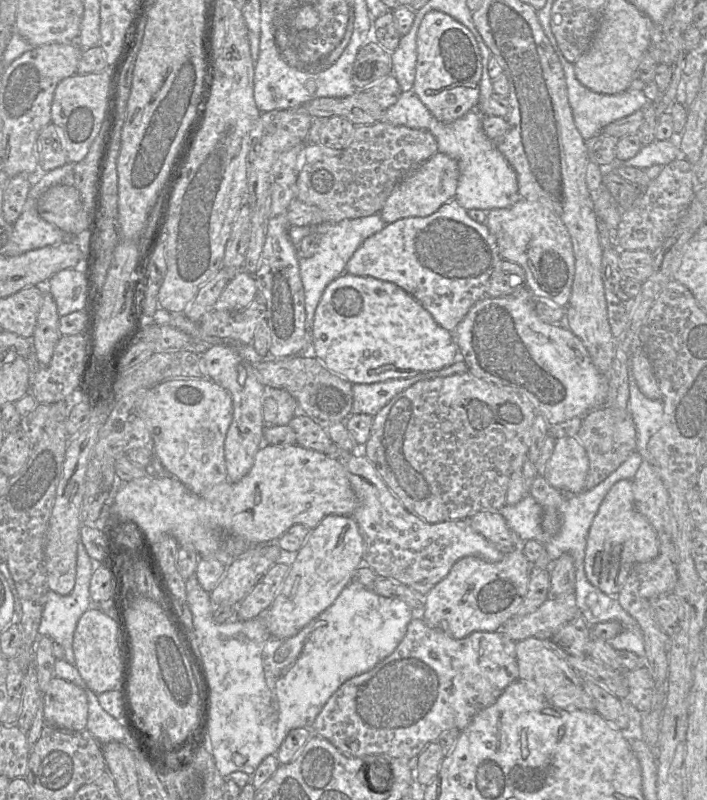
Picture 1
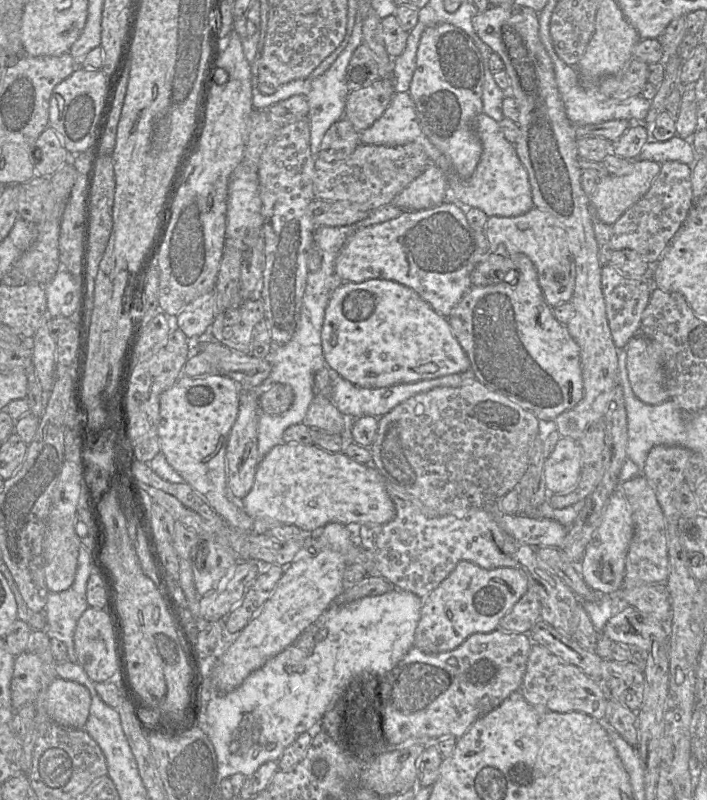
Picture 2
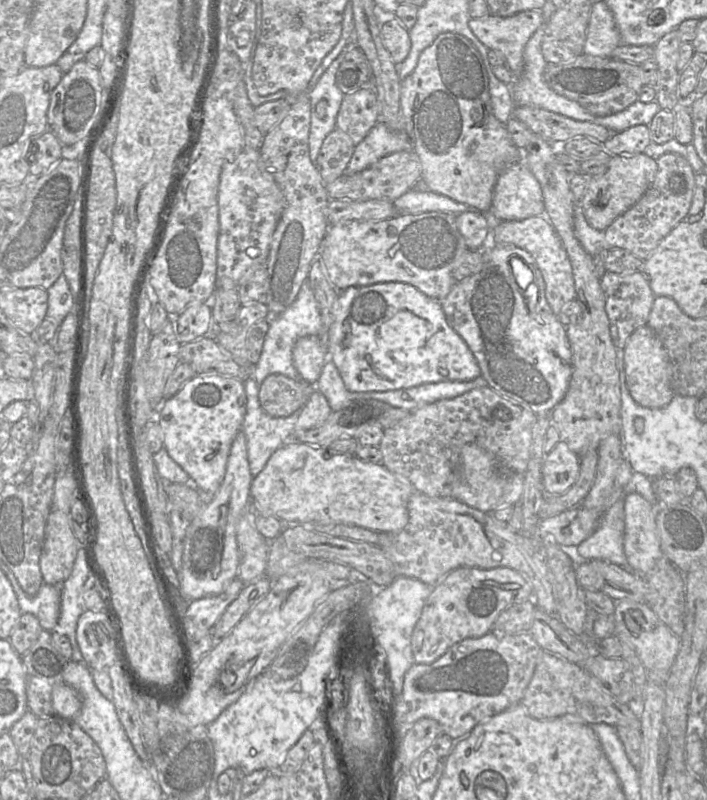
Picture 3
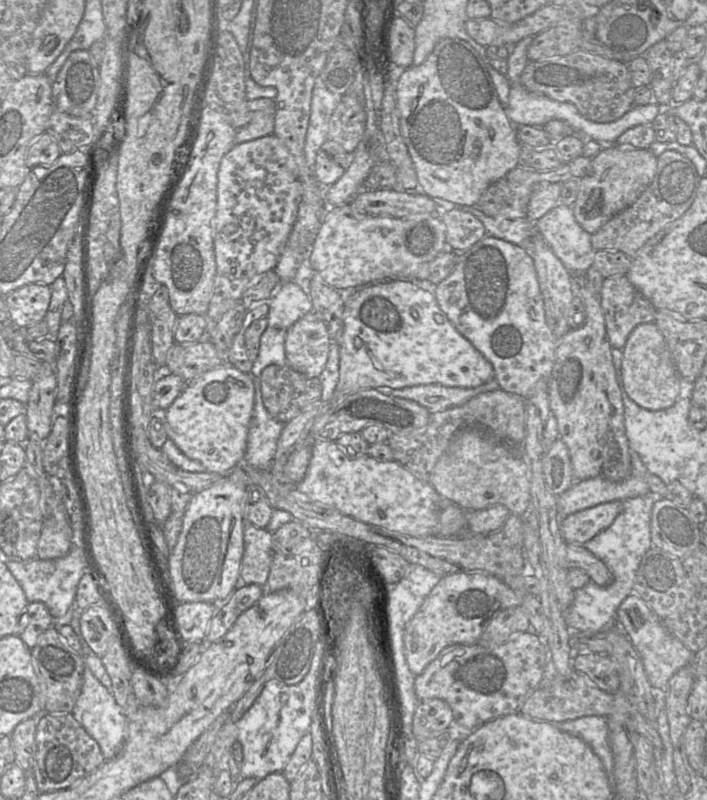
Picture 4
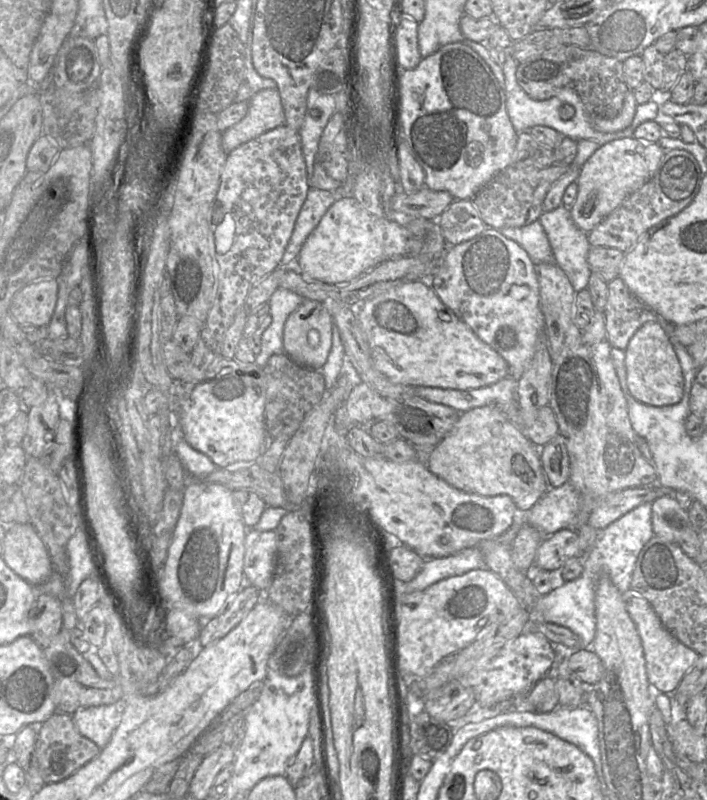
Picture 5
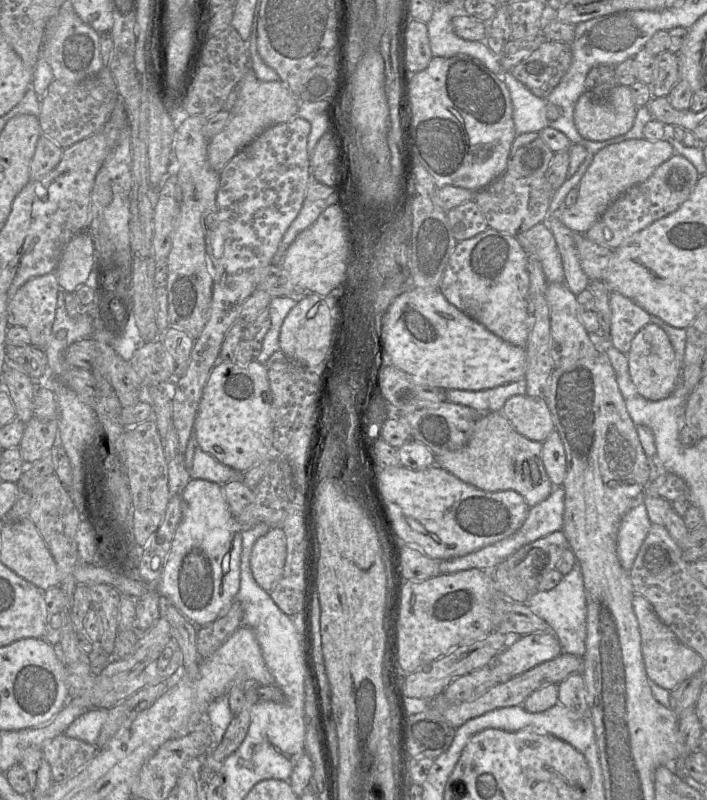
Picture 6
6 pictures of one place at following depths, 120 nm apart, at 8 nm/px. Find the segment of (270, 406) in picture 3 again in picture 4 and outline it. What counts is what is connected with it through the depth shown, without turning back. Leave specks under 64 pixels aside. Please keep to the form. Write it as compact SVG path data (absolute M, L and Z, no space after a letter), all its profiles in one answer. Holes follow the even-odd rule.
M268 365L260 377L263 403L269 414L284 425L301 414L311 404L319 404L322 384L319 378L310 378L287 365Z

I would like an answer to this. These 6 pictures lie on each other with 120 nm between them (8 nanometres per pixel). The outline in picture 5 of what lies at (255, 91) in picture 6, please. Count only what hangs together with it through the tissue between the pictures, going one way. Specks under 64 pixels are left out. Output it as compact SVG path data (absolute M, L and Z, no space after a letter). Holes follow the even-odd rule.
M277 88L255 93L248 103L246 116L222 133L222 148L226 154L261 134L285 124L284 110Z

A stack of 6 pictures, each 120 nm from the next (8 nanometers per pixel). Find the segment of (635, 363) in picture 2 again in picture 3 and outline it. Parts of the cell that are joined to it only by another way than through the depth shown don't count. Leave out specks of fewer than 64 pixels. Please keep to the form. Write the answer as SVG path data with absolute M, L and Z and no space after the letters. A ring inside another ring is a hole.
M648 325L637 328L628 338L624 347L624 371L630 395L643 407L662 408L668 405L675 395L667 350L658 335Z

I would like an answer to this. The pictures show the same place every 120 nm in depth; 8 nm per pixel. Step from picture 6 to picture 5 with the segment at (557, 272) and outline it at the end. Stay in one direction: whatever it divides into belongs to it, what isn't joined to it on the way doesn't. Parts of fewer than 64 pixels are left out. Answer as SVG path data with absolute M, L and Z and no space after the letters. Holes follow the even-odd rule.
M536 220L523 227L503 228L500 232L518 243L536 266L541 263L555 262L551 245L540 221Z

